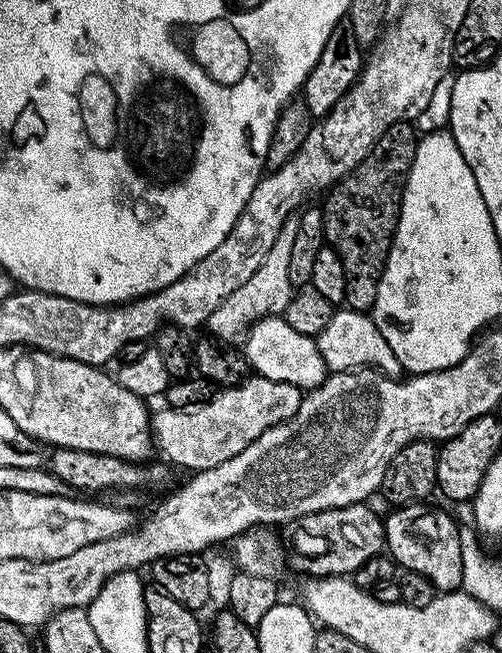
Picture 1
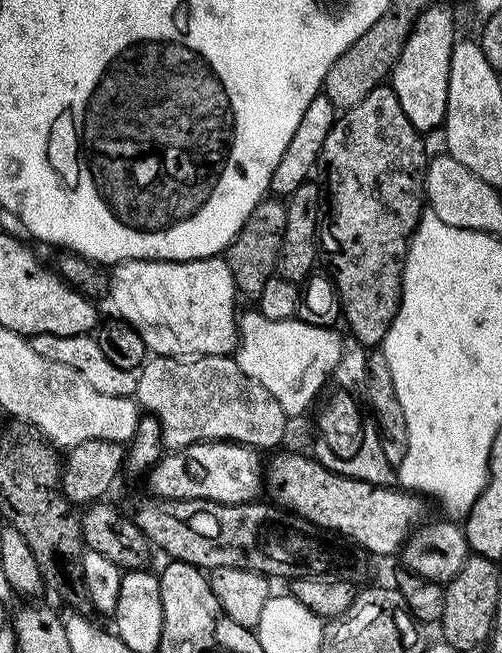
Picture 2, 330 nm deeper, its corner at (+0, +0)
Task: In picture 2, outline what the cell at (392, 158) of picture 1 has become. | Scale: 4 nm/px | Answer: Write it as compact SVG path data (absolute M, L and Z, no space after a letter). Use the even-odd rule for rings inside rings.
M381 86L370 90L370 94L366 94L366 98L362 98L362 102L358 102L358 106L345 108L337 115L334 126L330 130L330 134L326 134L326 142L322 146L320 164L322 169L324 168L322 188L326 193L326 203L323 205L320 217L318 248L322 253L323 263L324 260L328 263L329 269L327 268L327 271L330 273L332 282L336 285L336 292L340 296L343 323L348 323L348 328L352 331L349 332L351 339L357 340L366 350L372 350L383 345L386 334L400 309L400 295L404 289L404 259L408 256L408 243L412 241L412 231L416 229L416 223L419 222L426 208L424 172L428 168L430 152L424 149L424 140L425 137L417 132L414 126L410 126L410 118L406 118L406 114L402 114L402 105L398 103L398 98L392 87Z

